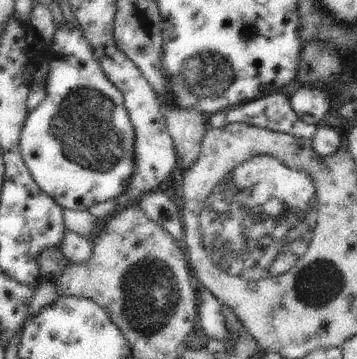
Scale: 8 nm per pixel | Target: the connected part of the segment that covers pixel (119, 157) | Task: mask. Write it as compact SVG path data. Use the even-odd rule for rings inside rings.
M72 23L62 24L55 29L53 36L52 48L54 49L54 56L49 61L49 72L47 73L46 90L44 100L37 106L37 108L28 115L24 128L22 129L19 138L20 154L24 164L30 171L30 176L38 185L38 188L52 197L63 209L70 209L73 211L88 211L94 204L110 200L110 198L118 198L127 189L127 182L131 178L132 171L135 171L135 130L131 123L128 111L124 104L124 97L122 91L106 76L102 70L100 61L94 56L93 46L89 40L84 36L81 28L75 28Z

